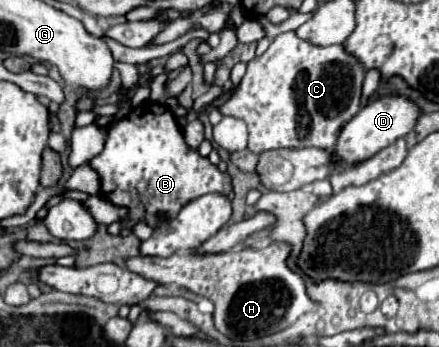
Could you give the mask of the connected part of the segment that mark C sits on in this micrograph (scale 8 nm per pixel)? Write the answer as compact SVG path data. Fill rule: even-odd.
M295 32L279 34L265 54L247 62L247 72L231 98L217 106L223 116L235 116L247 124L249 150L261 154L275 148L323 148L333 150L341 128L361 108L363 66L341 46L311 46Z

